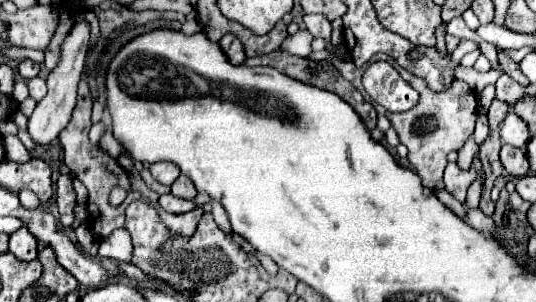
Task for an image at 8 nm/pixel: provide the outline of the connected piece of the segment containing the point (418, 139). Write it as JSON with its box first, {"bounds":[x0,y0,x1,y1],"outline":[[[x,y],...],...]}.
{"bounds":[331,53,477,192],"outline":[[[378,53],[371,58],[363,67],[357,68],[351,62],[339,62],[337,58],[331,58],[331,62],[335,64],[335,68],[341,72],[341,76],[345,80],[349,80],[361,94],[365,94],[363,86],[361,86],[361,76],[369,64],[384,60],[392,62],[392,66],[419,92],[421,100],[417,102],[417,106],[413,106],[409,112],[403,114],[393,114],[393,112],[385,112],[387,118],[391,120],[391,126],[397,130],[401,144],[407,146],[409,150],[409,162],[415,168],[415,172],[421,176],[423,186],[439,192],[445,190],[443,186],[443,170],[447,166],[447,154],[453,150],[459,150],[463,146],[463,142],[467,140],[467,136],[473,132],[475,128],[475,118],[477,118],[477,98],[475,92],[469,88],[467,82],[463,80],[453,80],[449,88],[445,88],[443,92],[431,92],[431,88],[427,88],[427,82],[419,76],[413,76],[390,56],[384,53]]]}

